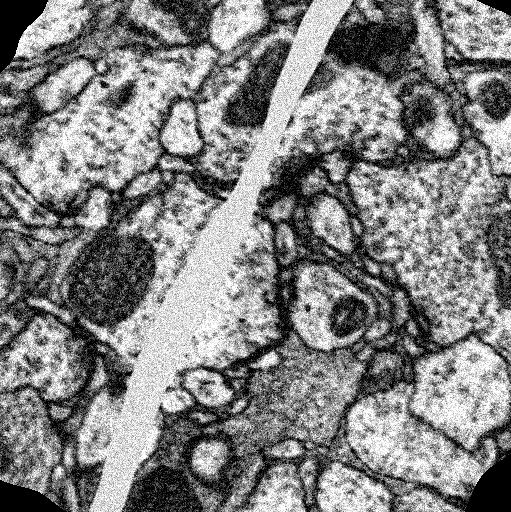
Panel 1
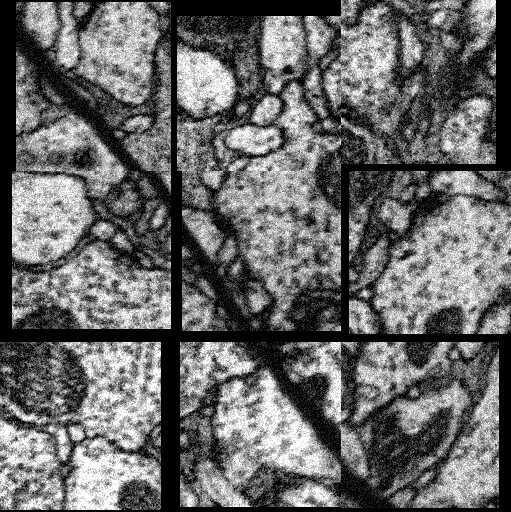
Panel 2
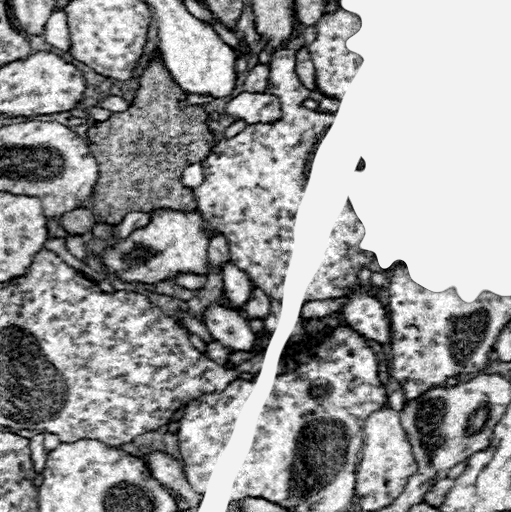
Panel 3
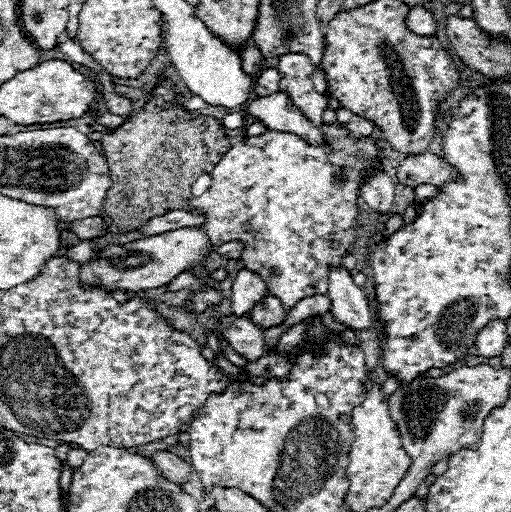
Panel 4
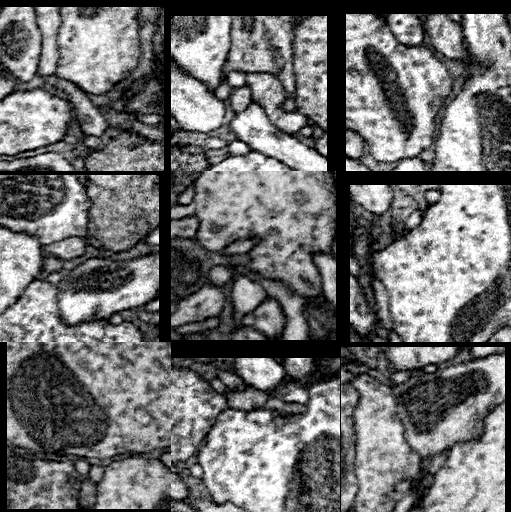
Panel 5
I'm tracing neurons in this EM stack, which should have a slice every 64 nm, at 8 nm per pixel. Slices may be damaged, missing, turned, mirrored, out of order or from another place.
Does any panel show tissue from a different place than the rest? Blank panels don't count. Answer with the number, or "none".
none

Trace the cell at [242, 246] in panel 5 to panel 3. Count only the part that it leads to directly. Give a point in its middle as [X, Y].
[218, 249]

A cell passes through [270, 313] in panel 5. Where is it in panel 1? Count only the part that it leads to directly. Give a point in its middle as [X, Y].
[285, 241]

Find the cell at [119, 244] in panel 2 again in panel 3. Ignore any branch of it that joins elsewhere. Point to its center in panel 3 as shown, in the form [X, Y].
[75, 244]

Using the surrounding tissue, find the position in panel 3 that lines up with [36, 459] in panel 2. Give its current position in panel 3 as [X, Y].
[10, 460]

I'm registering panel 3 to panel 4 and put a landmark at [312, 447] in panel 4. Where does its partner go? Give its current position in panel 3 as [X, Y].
[323, 451]

